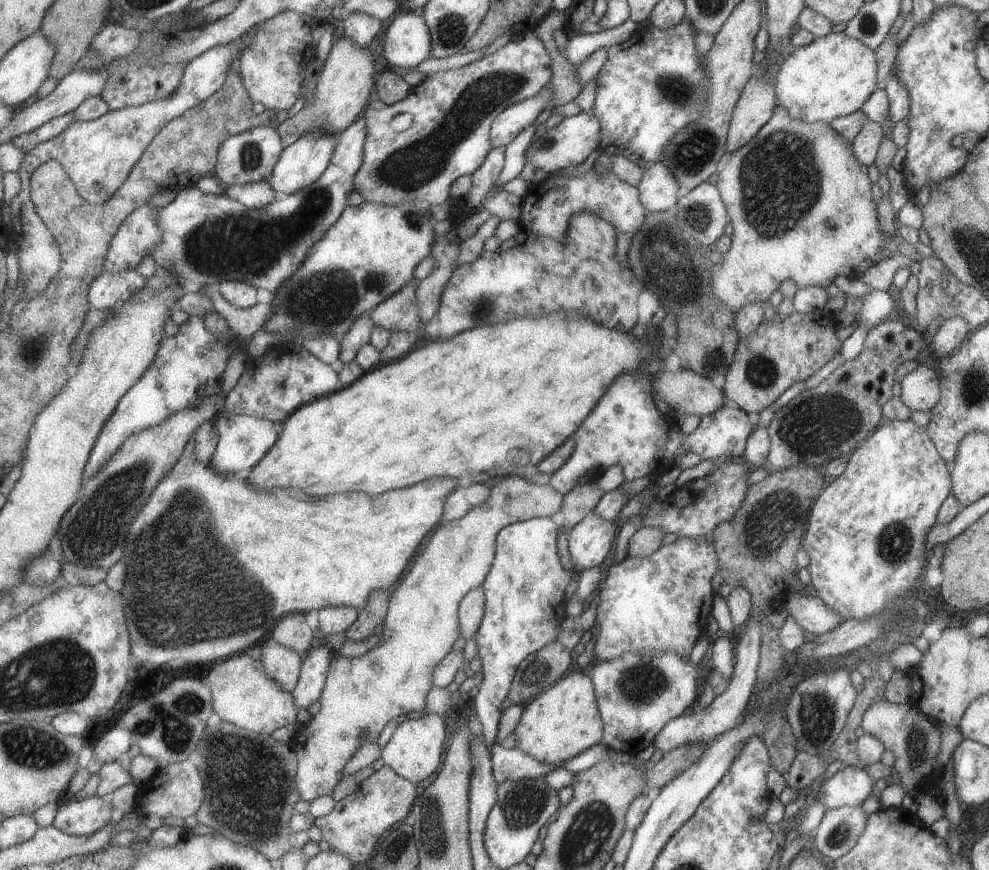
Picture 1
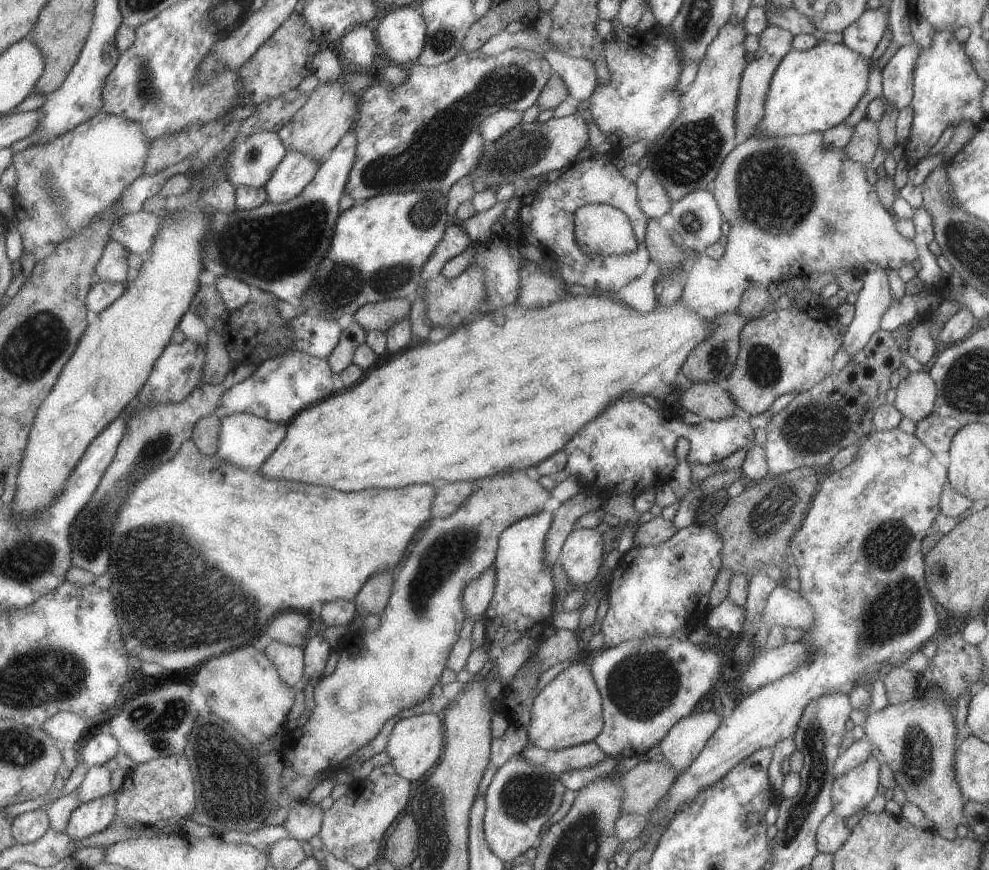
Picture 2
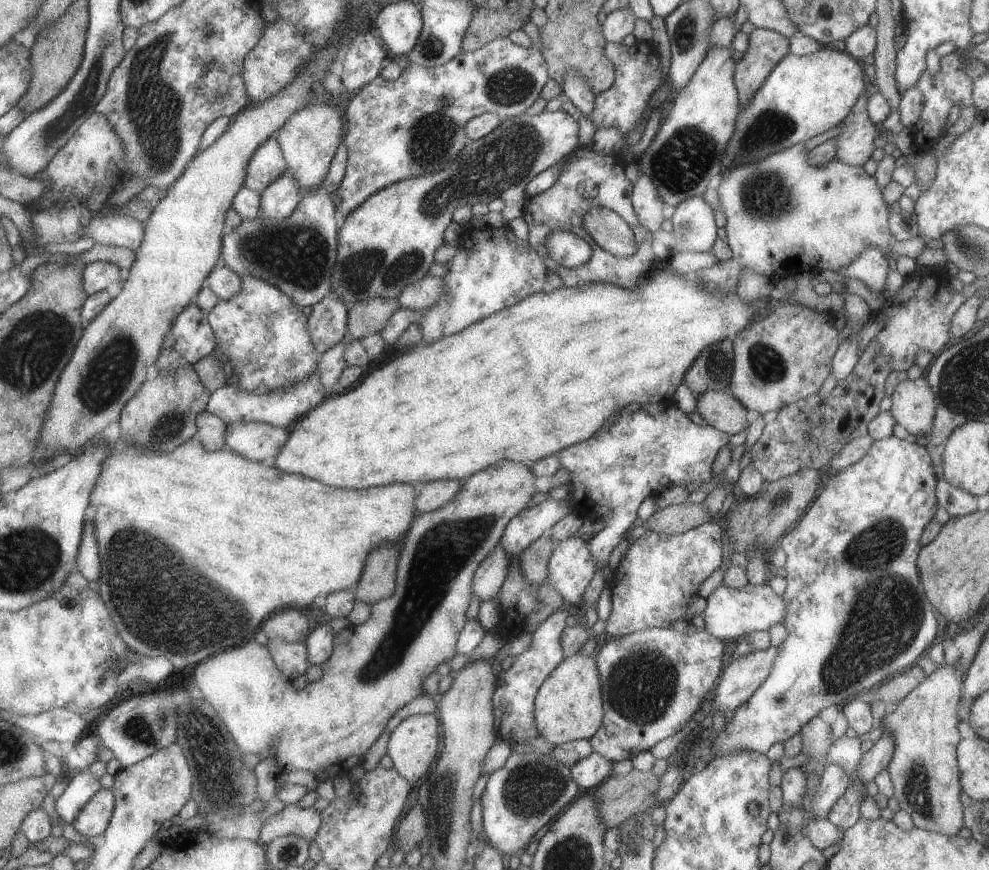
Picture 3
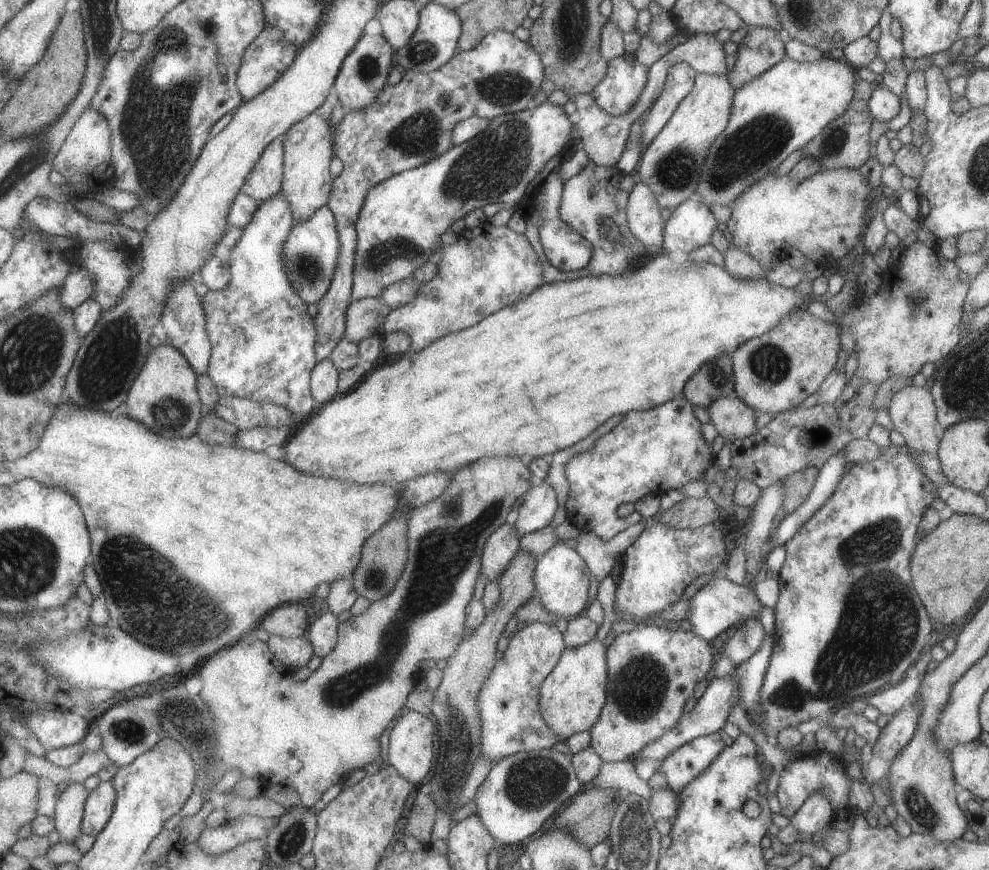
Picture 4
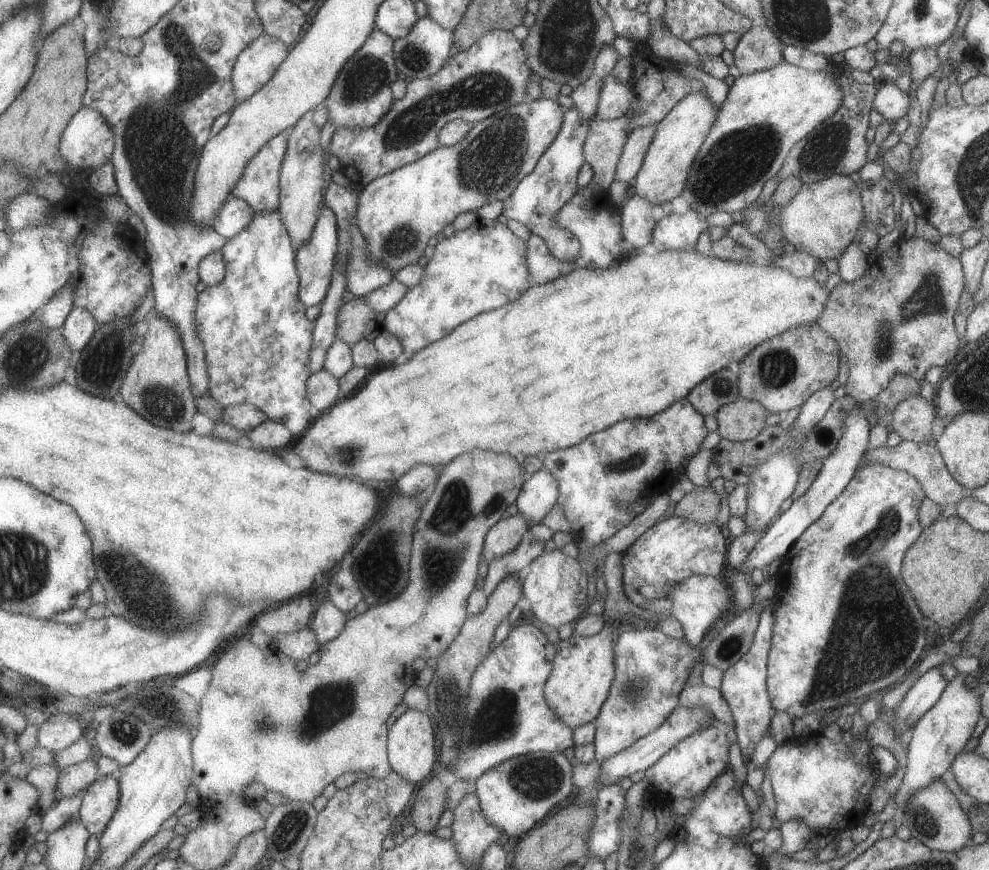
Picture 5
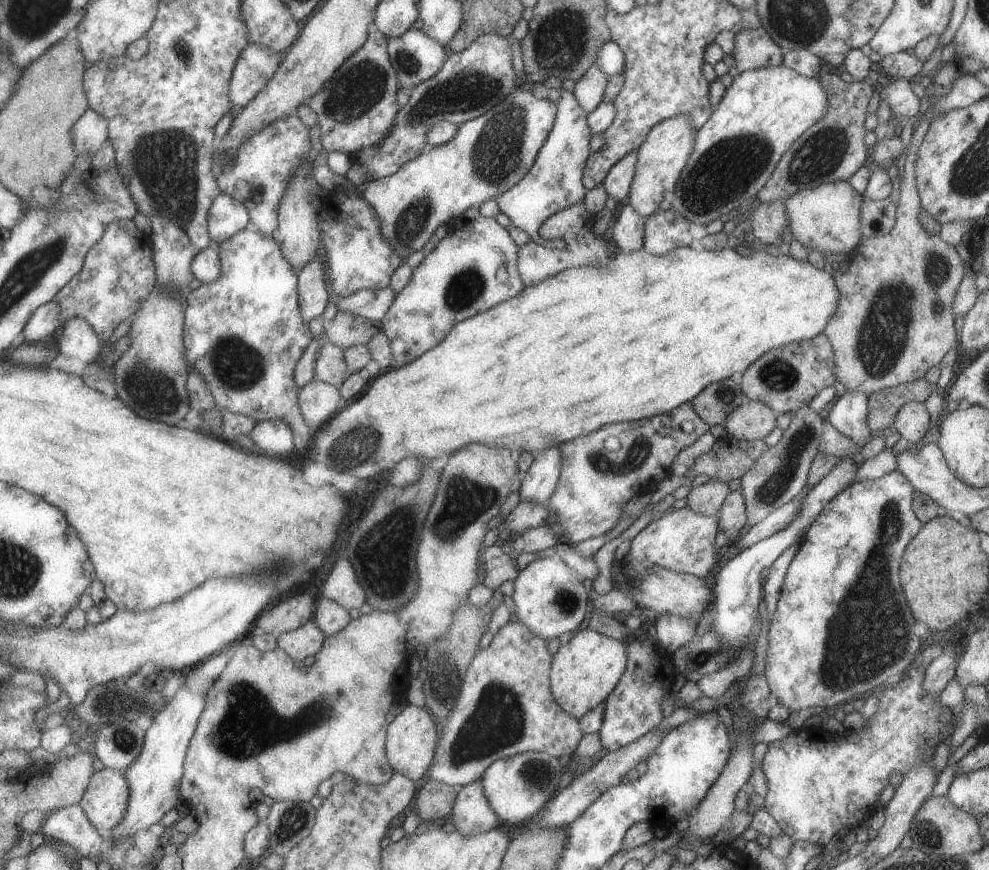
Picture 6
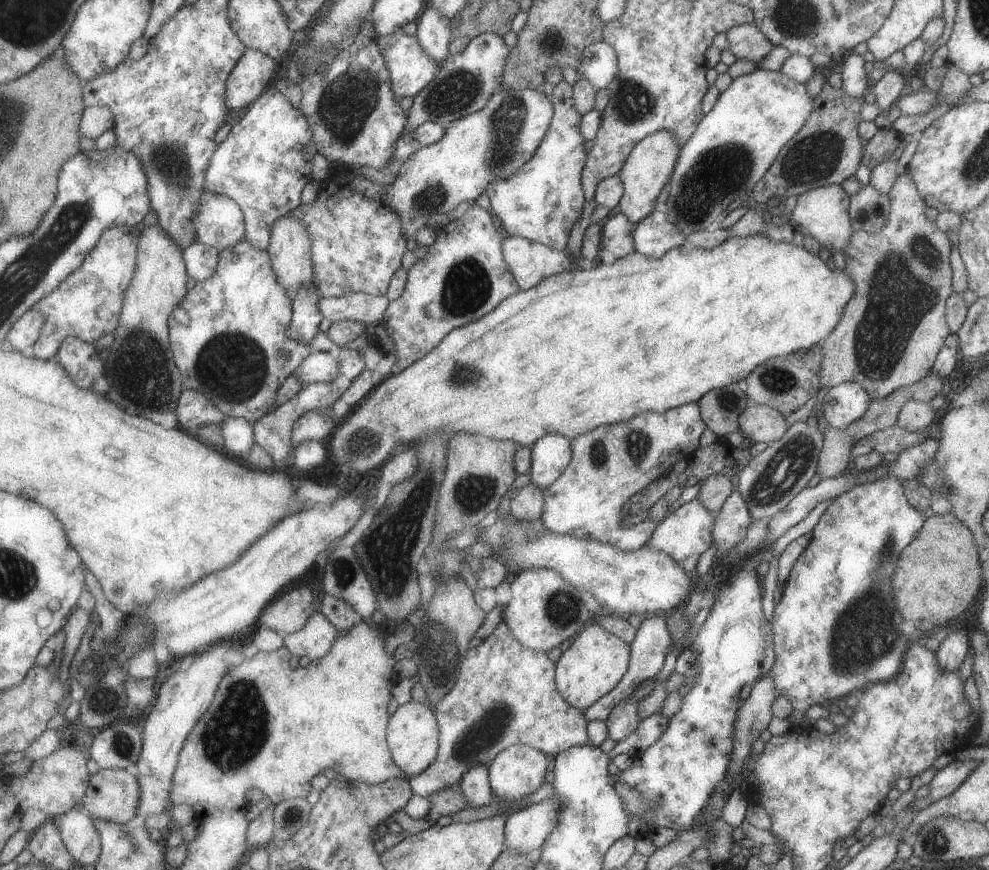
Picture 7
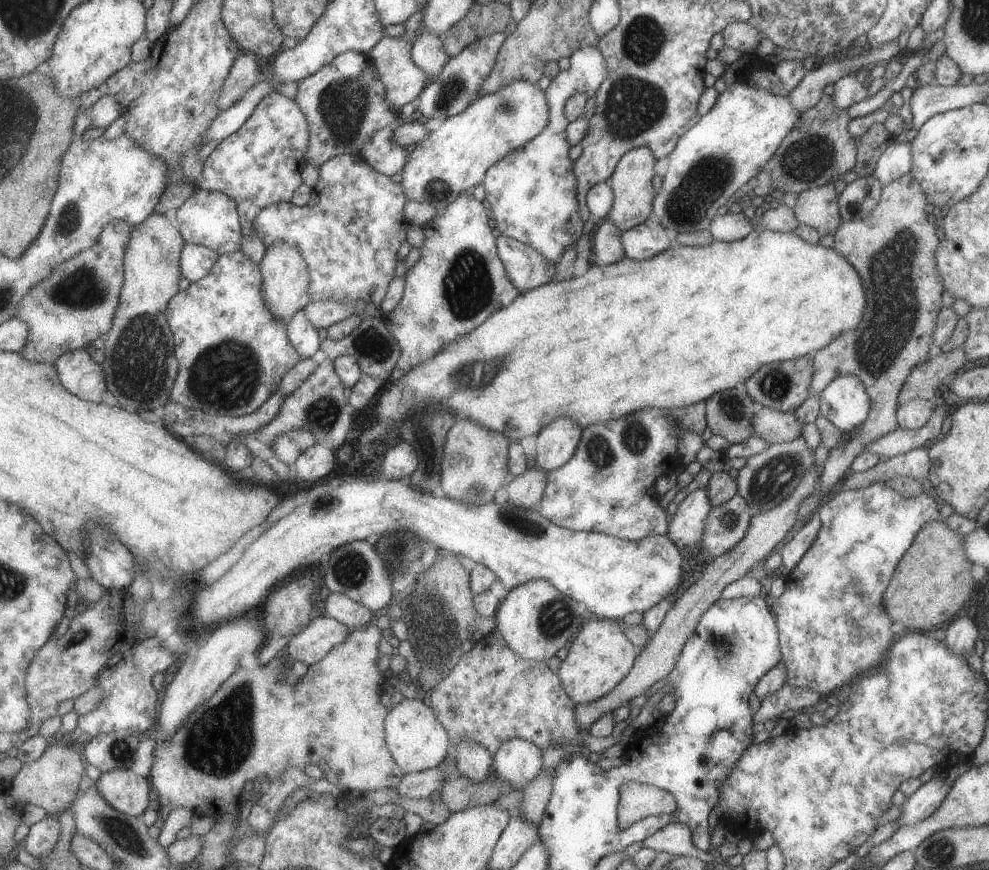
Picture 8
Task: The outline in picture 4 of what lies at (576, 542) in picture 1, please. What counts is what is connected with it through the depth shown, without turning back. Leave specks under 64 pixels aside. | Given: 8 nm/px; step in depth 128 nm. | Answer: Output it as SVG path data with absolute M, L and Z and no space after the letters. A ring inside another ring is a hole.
M563 542L555 545L542 556L537 563L535 582L537 595L542 598L548 611L571 620L579 616L579 612L587 604L587 586L589 586L589 571L586 561L577 548L569 548Z

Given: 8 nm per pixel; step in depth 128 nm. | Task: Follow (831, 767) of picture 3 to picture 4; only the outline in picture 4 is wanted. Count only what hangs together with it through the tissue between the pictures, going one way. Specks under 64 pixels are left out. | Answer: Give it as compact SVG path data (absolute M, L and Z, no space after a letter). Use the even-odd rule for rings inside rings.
M814 790L789 819L789 825L798 830L799 841L811 842L811 835L825 827L834 813L834 806L822 790Z

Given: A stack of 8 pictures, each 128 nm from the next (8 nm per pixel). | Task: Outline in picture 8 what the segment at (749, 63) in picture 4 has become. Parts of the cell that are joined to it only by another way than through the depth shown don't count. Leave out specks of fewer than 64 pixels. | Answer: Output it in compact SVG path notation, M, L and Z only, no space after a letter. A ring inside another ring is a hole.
M735 21L720 30L725 46L738 50L741 55L756 55L757 46L761 42L761 33L751 22Z

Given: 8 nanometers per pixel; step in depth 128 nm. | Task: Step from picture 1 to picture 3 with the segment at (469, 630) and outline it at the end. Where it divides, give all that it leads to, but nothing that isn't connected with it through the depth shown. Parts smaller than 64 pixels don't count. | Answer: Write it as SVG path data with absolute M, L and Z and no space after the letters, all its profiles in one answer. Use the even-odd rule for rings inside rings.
M500 545L483 562L474 576L474 594L482 602L493 601L510 573L510 558Z

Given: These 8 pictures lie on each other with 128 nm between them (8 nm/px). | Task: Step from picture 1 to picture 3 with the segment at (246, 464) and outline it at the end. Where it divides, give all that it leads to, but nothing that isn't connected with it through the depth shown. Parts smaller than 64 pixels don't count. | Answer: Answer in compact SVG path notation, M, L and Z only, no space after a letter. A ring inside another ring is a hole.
M251 421L228 423L226 446L257 462L277 456L289 442L290 430L272 424Z

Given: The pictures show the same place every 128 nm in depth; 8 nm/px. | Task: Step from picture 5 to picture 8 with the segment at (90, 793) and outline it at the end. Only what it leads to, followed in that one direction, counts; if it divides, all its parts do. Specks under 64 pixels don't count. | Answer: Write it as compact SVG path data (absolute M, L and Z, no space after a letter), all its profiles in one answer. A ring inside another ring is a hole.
M133 769L110 770L102 773L94 783L107 804L110 804L115 810L135 818L141 817L142 814L147 812L147 808L151 804L151 790L155 791L150 777L141 777L135 774Z

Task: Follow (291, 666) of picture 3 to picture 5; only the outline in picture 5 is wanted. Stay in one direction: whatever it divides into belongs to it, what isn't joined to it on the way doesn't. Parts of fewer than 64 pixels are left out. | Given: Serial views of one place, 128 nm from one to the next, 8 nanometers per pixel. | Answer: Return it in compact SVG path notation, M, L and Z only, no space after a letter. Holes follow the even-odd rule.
M309 628L293 634L275 635L272 648L284 652L293 660L307 661L313 652L319 652L320 642L316 632Z

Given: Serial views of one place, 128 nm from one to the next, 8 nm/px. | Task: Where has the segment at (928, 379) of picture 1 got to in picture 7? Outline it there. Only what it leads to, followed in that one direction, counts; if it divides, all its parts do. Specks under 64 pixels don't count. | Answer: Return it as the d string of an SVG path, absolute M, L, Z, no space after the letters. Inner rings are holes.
M910 400L899 409L896 425L908 433L920 433L931 428L938 418L939 413L929 406L929 402Z

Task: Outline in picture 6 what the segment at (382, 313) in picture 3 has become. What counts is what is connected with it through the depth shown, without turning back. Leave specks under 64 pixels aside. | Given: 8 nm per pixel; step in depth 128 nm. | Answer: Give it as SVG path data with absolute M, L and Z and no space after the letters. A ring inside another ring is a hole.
M337 311L327 325L326 336L331 342L348 349L368 345L383 330L381 322L347 311Z

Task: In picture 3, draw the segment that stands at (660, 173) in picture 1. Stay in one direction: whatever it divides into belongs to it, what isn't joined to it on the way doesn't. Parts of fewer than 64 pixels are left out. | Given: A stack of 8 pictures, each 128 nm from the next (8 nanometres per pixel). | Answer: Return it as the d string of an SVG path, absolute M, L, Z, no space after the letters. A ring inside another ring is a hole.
M640 174L632 184L630 192L631 204L638 221L650 232L655 232L663 222L663 201L660 199L657 189L647 178L646 174Z

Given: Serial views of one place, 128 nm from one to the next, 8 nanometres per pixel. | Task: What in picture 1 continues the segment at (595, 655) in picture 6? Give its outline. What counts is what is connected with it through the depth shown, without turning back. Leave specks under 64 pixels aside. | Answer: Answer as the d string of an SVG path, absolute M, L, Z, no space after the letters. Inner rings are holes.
M569 672L564 679L528 702L528 705L523 707L522 716L515 728L518 736L517 748L548 765L562 765L601 742L602 717L598 711L597 697L593 694L593 685L590 676L583 672Z

